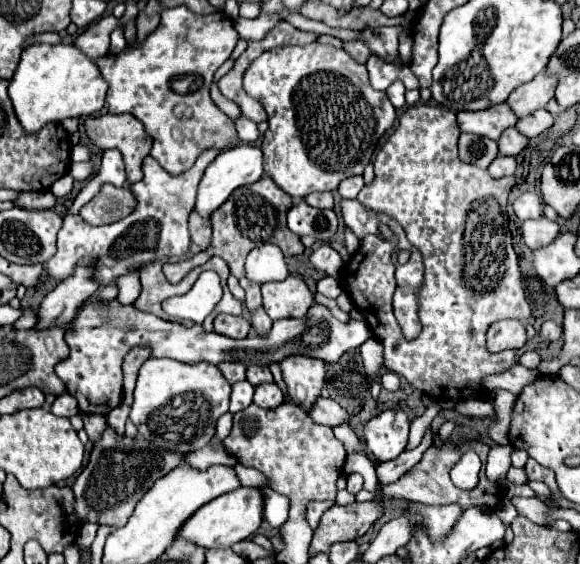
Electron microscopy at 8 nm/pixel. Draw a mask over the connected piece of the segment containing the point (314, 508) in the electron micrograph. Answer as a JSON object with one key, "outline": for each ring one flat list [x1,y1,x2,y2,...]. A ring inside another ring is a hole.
{"outline":[[309,502,309,504,307,504,307,512,305,512,305,518,307,518,309,526,315,528,315,526,319,524,321,514,323,514,327,508,331,508,333,504,335,504,335,502]]}

